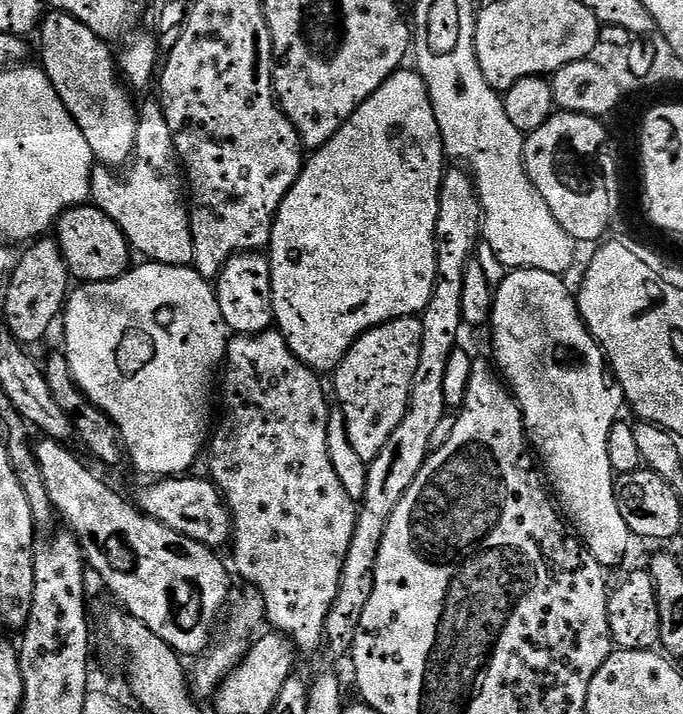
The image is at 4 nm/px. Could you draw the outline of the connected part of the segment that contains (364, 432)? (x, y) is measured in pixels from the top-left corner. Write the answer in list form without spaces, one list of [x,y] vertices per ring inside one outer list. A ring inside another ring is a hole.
[[[416,316],[379,324],[359,336],[334,373],[338,407],[344,412],[349,440],[365,462],[373,461],[388,445],[388,439],[408,413],[423,341],[424,326]]]

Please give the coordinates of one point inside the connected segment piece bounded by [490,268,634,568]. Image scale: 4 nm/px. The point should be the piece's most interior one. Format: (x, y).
(557, 372)

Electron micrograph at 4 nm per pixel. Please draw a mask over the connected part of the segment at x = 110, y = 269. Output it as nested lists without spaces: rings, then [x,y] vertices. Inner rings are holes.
[[[92,207],[70,208],[60,215],[58,221],[60,248],[64,251],[64,259],[67,260],[69,269],[74,270],[75,275],[77,272],[82,278],[81,281],[117,280],[130,268],[128,239],[103,207]]]

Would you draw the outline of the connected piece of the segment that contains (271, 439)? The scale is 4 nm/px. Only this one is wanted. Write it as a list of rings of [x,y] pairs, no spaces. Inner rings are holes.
[[[269,330],[266,332],[257,332],[255,334],[236,334],[228,341],[228,354],[226,357],[226,367],[222,372],[222,388],[224,384],[224,424],[228,428],[215,429],[214,435],[210,440],[210,452],[212,448],[212,473],[210,473],[210,479],[221,492],[224,493],[225,500],[228,501],[229,509],[232,513],[232,527],[234,529],[234,544],[236,540],[236,568],[253,584],[255,591],[259,593],[264,599],[264,605],[267,608],[267,623],[271,625],[277,633],[281,633],[288,638],[295,645],[297,649],[302,653],[304,652],[316,652],[325,643],[325,624],[328,618],[328,612],[331,610],[333,604],[336,601],[336,595],[340,592],[340,578],[343,574],[344,560],[347,558],[347,552],[350,550],[351,539],[354,538],[354,532],[356,528],[356,521],[358,517],[358,504],[352,500],[350,494],[346,492],[346,487],[342,484],[342,479],[339,478],[334,463],[330,458],[330,450],[327,448],[327,428],[328,428],[328,415],[330,411],[330,404],[324,401],[324,392],[320,389],[317,373],[313,372],[307,364],[304,364],[297,358],[290,350],[290,346],[284,341],[284,333],[279,330]]]

